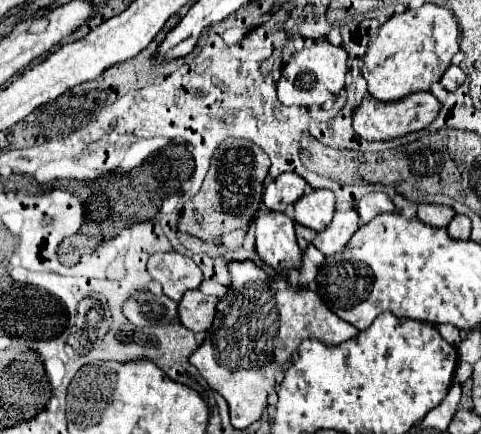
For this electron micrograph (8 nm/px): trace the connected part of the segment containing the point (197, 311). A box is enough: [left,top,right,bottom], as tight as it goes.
[178,290,218,332]

